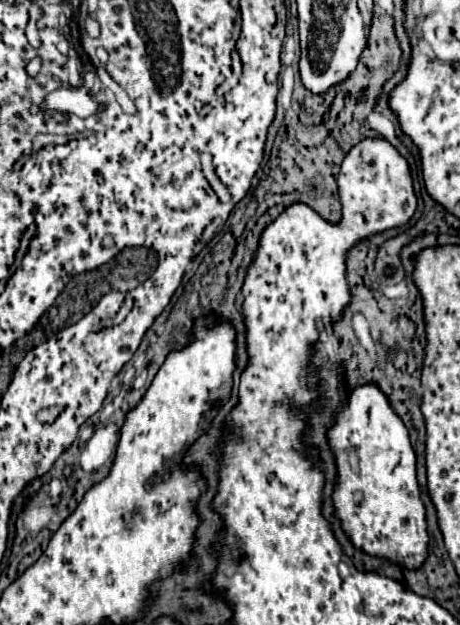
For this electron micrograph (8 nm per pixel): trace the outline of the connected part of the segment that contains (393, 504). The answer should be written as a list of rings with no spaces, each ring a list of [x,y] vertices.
[[[376,385],[356,387],[348,401],[338,409],[336,417],[338,421],[328,431],[328,441],[338,461],[338,483],[332,497],[342,527],[352,533],[348,537],[362,551],[388,557],[390,561],[408,569],[420,567],[428,551],[428,533],[424,521],[424,505],[420,501],[420,487],[416,481],[416,454],[402,419],[392,411],[386,395]]]

